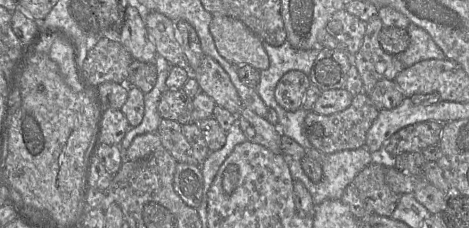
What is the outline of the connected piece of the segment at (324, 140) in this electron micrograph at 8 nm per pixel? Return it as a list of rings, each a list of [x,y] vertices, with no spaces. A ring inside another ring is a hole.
[[[360,93],[353,96],[351,105],[341,112],[322,115],[308,111],[305,120],[305,134],[311,145],[323,154],[331,154],[343,150],[355,150],[365,146],[367,132],[379,114],[379,109],[369,96]]]

